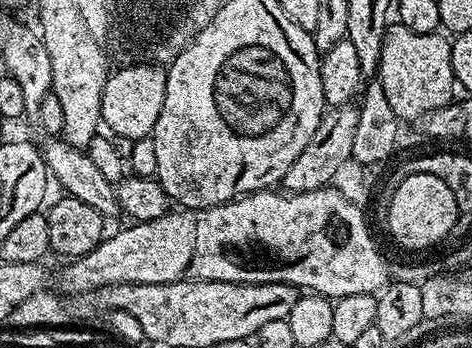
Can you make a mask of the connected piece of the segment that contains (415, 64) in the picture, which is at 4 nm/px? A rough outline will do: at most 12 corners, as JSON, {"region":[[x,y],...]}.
{"region":[[386,27],[376,75],[398,121],[454,99],[453,45]]}

